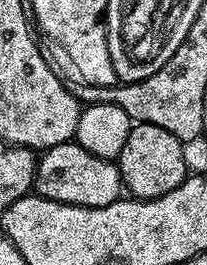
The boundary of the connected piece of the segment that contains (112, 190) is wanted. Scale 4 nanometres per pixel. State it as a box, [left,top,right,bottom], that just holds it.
[35,140,123,207]

